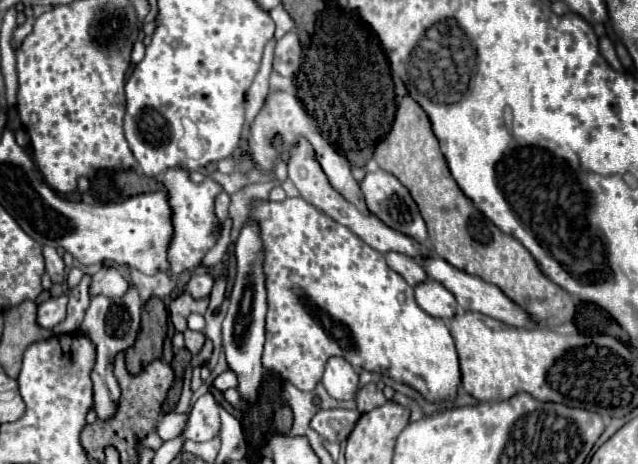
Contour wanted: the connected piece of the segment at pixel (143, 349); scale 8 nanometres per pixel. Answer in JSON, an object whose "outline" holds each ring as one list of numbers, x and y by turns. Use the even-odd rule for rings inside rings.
{"outline":[[151,297,141,311,141,329,133,347,127,349,127,369,139,373,143,365,161,359,167,337,167,307,161,299]]}

